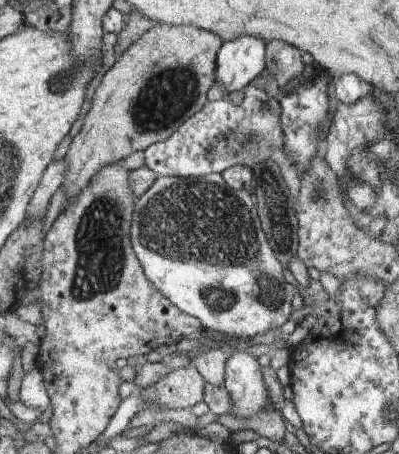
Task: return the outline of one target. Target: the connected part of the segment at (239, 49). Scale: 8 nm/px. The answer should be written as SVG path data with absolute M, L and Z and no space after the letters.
M250 35L226 41L217 56L217 82L229 92L245 91L267 69L267 45Z

